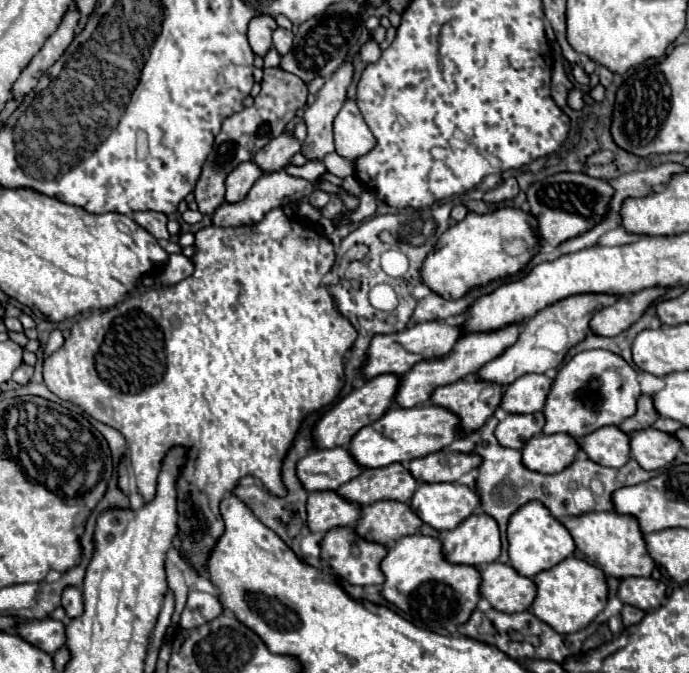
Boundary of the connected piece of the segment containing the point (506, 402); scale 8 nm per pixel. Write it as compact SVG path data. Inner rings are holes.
M525 375L503 389L499 407L507 413L537 413L545 405L545 397L551 389L547 375Z

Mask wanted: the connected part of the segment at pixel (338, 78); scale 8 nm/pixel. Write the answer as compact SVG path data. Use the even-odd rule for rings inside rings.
M345 61L331 79L325 81L317 99L305 109L303 121L307 125L307 137L301 143L301 153L309 161L321 161L335 151L333 145L333 119L347 99L347 87L353 79L353 65Z

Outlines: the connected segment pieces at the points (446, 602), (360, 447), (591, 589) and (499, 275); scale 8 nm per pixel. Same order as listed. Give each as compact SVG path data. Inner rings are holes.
M421 533L401 537L397 543L389 545L379 567L385 575L381 595L405 613L411 623L431 631L447 629L451 623L463 625L481 599L479 569L447 563L441 543L435 537L425 537Z
M425 403L411 409L403 409L391 405L381 419L373 421L373 425L365 425L365 429L359 429L351 437L347 451L359 467L377 469L391 463L409 463L417 457L435 453L445 445L449 445L457 437L457 431L459 431L459 419L443 407Z
M567 557L553 569L537 573L533 583L537 585L537 597L531 605L531 613L563 635L585 629L607 605L605 575L595 565L577 557Z
M501 207L493 213L467 213L463 221L449 227L427 255L421 267L423 283L443 299L463 297L475 285L487 285L493 279L503 279L521 271L537 253L537 221L533 215Z

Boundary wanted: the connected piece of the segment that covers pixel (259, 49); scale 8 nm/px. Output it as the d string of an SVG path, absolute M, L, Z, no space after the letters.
M261 15L261 17L255 17L251 23L249 23L249 45L251 45L251 51L259 57L265 57L265 53L273 47L271 43L271 35L273 31L277 29L277 23L273 17L267 17L267 15Z

